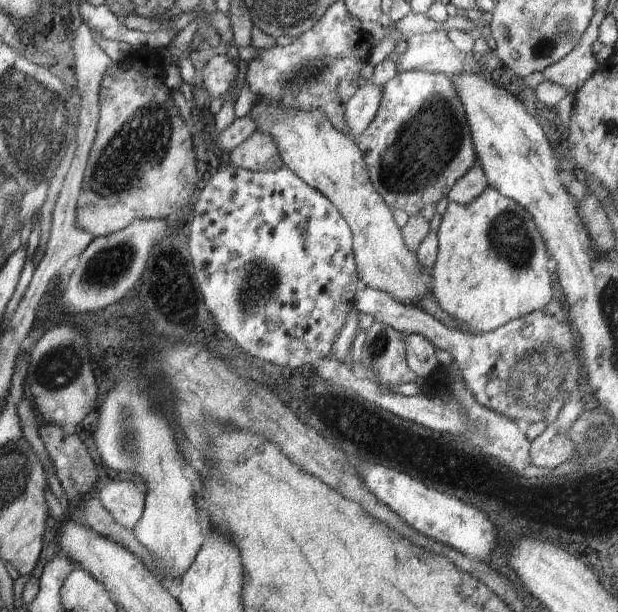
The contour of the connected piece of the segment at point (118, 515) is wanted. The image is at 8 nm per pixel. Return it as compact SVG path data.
M115 477L112 483L100 489L97 499L102 507L112 515L114 521L126 530L134 530L145 509L145 494L141 491L141 487L131 481L119 481Z

